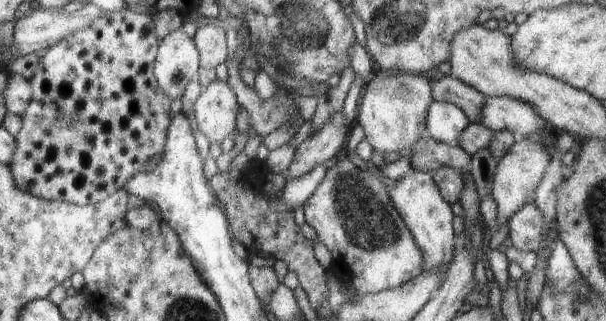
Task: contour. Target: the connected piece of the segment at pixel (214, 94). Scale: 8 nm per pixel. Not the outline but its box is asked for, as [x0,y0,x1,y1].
[193,80,240,144]

